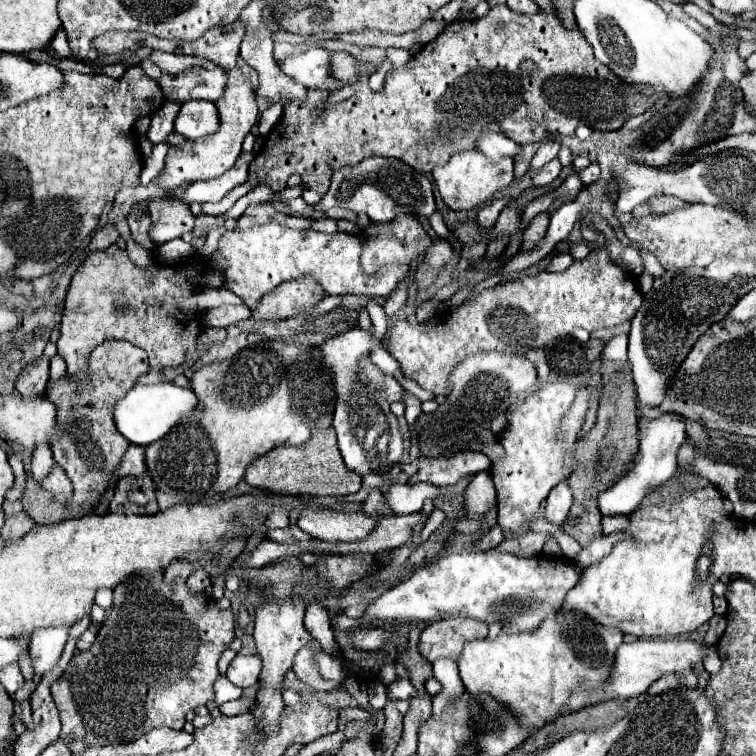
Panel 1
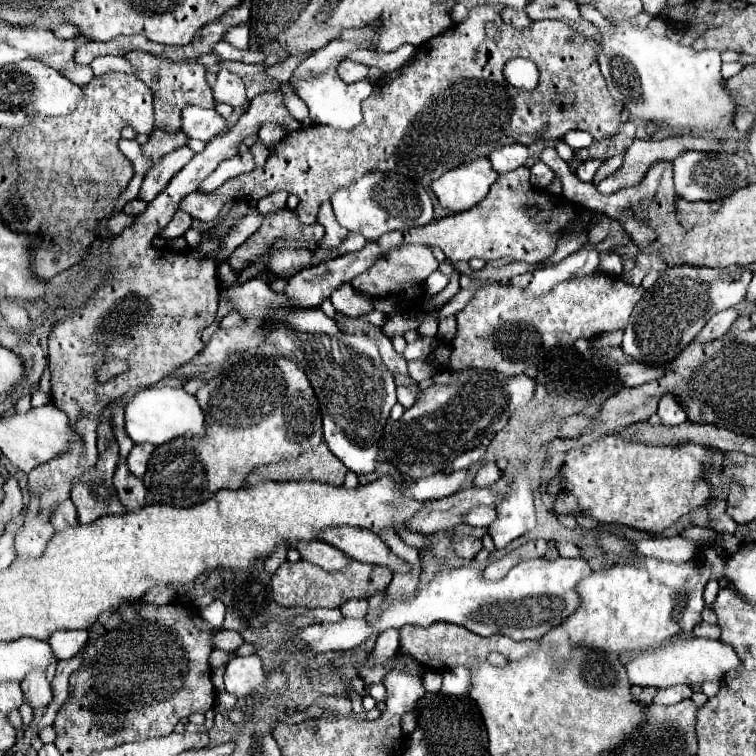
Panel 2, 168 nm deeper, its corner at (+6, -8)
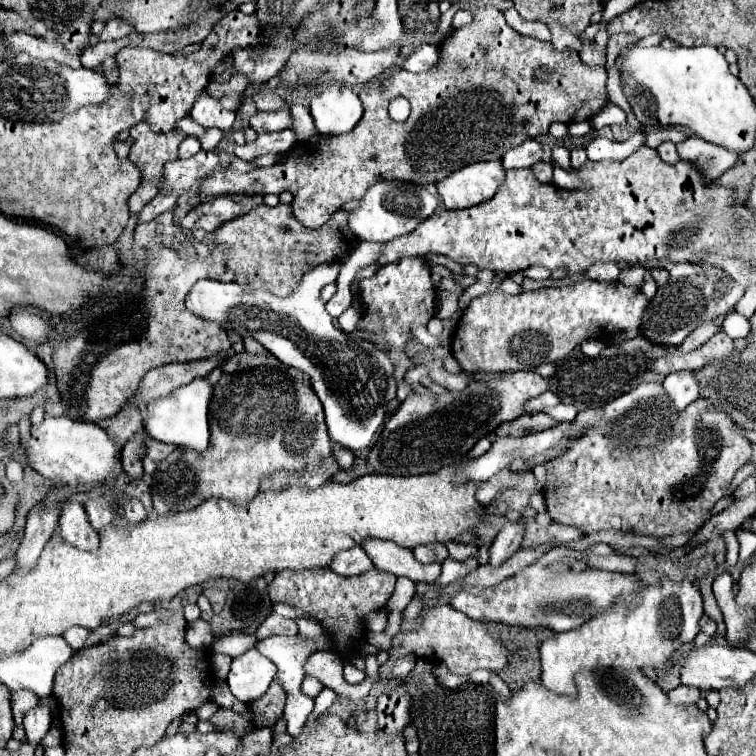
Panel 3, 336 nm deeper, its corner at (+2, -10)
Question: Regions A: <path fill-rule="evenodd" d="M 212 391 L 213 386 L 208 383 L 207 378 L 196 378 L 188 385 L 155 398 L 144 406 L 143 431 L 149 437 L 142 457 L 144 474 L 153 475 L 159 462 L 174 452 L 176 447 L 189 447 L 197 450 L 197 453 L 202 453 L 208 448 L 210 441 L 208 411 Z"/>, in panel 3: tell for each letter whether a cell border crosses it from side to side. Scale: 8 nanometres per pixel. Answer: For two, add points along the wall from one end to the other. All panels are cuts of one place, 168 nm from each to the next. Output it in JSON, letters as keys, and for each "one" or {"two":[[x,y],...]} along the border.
{"A":{"two":[[149,439],[152,438],[177,446]]}}

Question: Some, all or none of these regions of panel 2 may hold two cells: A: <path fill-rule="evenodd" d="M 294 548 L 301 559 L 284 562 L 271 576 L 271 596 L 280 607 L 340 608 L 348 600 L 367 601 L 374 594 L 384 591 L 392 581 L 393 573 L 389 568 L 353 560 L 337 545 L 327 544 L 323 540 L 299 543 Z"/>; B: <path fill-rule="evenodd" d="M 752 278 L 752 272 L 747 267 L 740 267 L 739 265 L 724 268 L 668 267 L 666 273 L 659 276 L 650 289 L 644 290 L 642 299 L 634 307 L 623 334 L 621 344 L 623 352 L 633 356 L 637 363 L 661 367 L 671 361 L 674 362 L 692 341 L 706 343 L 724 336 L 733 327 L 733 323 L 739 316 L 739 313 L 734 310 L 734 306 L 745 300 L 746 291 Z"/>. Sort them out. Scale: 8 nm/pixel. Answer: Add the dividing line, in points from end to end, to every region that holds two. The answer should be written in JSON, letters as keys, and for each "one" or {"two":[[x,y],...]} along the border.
{"A":{"two":[[300,559],[311,561],[329,571],[341,570],[353,560]]},"B":{"two":[[733,307],[727,307],[722,311],[718,311],[701,328],[693,340]]}}

